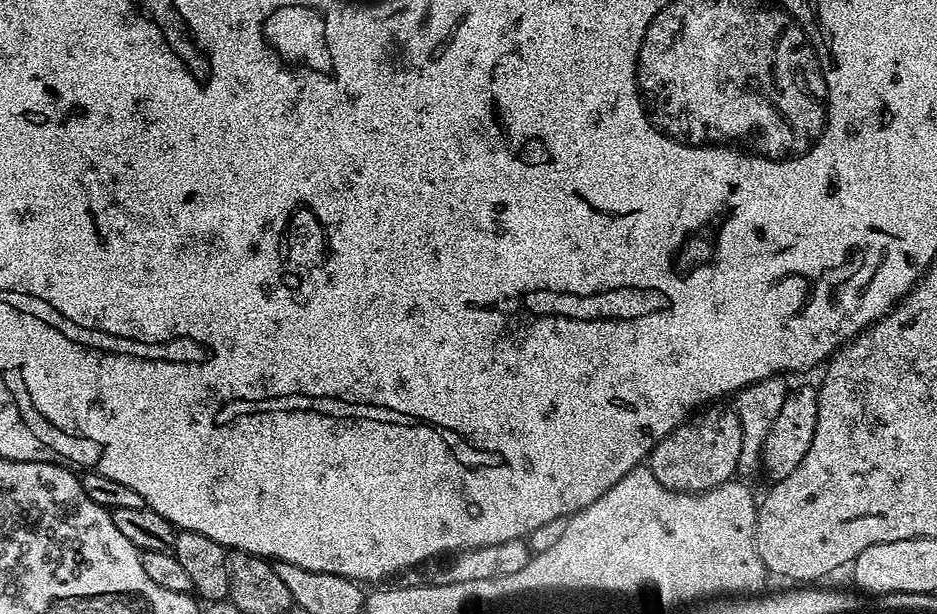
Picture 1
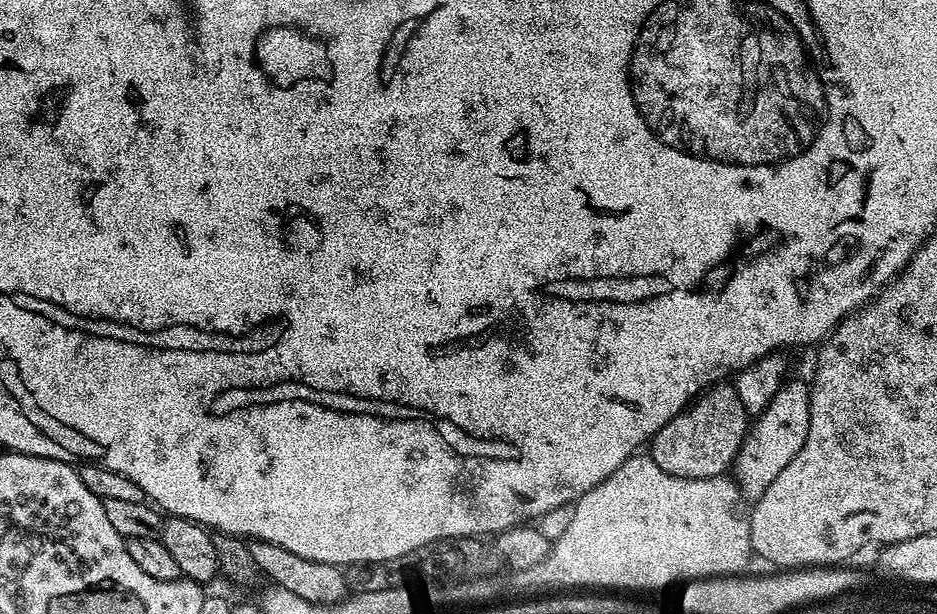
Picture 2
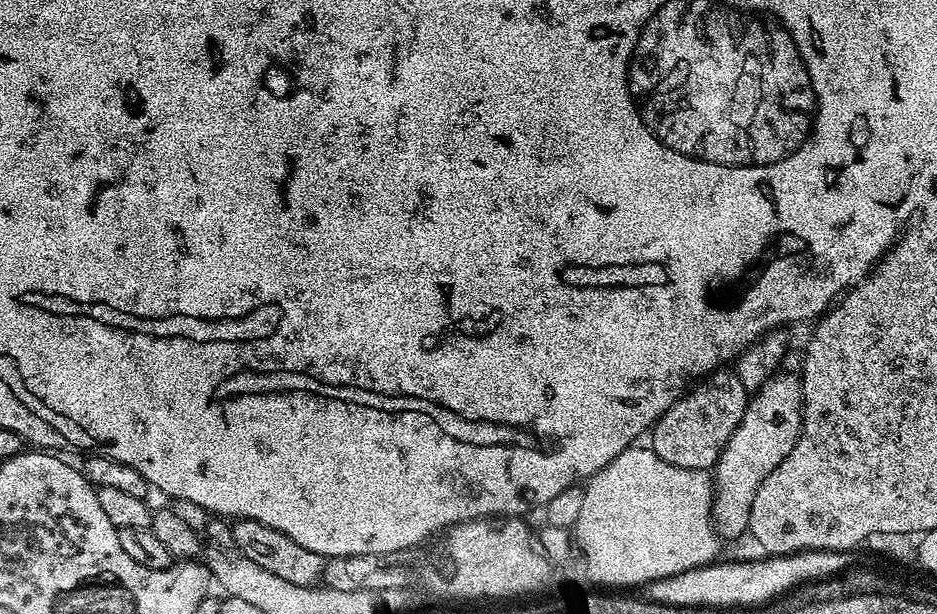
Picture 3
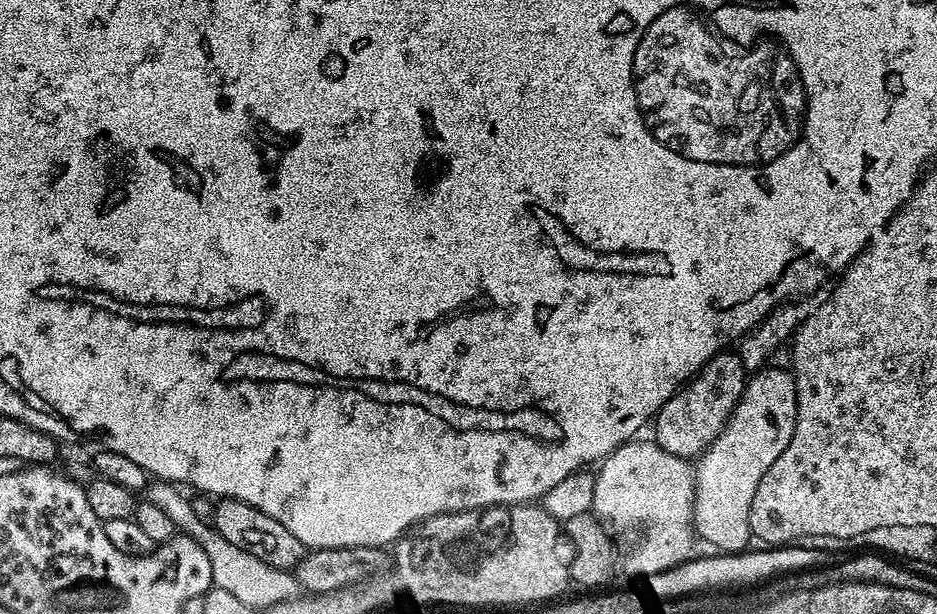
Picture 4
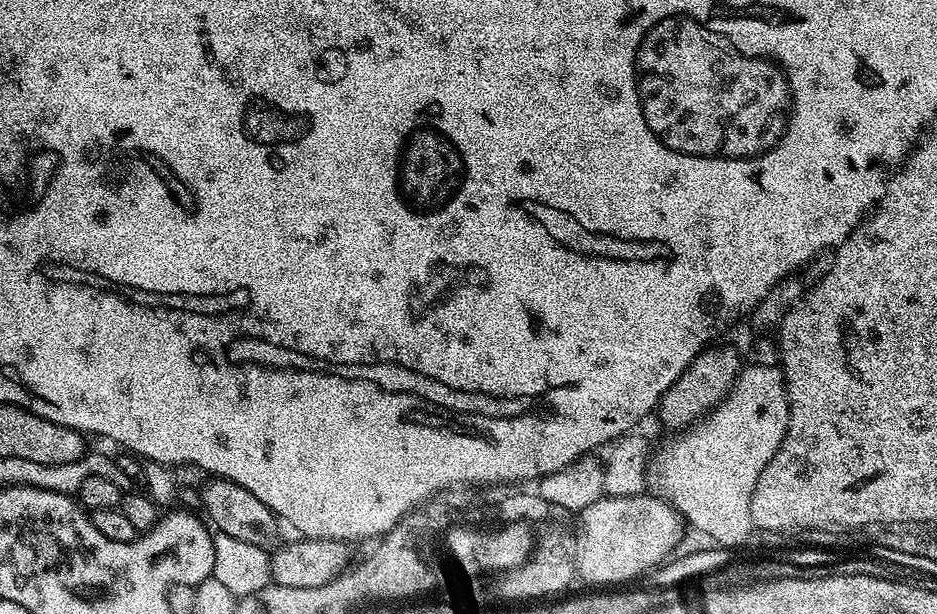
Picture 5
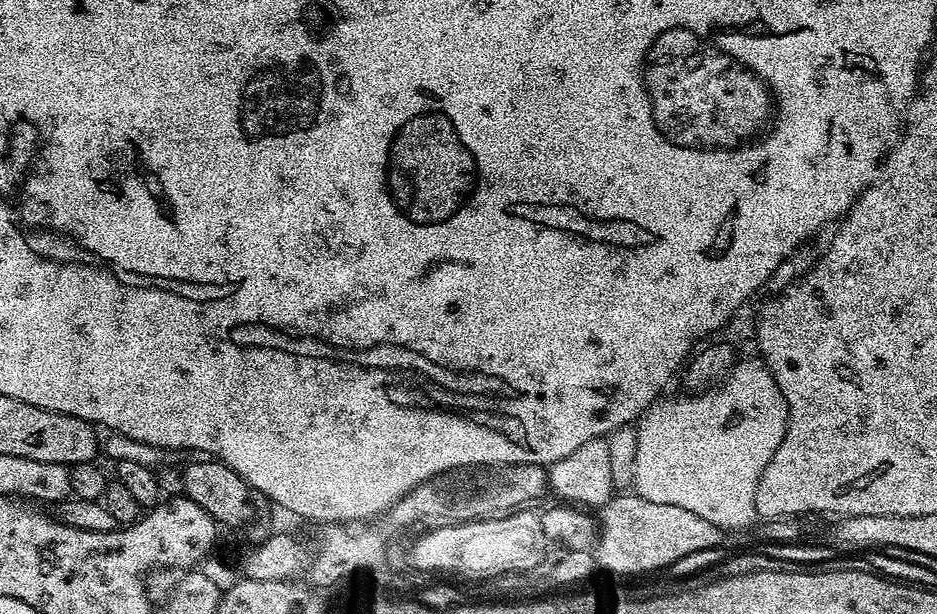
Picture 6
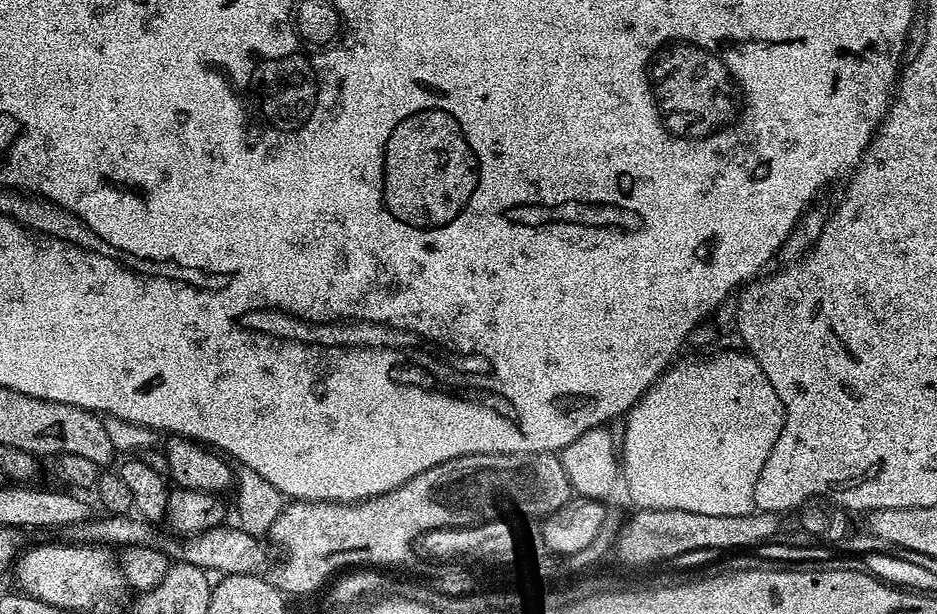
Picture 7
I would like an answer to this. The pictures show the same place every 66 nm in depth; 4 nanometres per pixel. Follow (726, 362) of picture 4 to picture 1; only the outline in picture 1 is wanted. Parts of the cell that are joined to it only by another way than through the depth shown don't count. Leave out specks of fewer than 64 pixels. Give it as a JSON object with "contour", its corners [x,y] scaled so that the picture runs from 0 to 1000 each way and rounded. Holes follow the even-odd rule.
{"contour":[[[756,661],[725,691],[692,738],[689,759],[717,801],[748,803],[782,780],[792,739],[792,694],[780,663]]]}

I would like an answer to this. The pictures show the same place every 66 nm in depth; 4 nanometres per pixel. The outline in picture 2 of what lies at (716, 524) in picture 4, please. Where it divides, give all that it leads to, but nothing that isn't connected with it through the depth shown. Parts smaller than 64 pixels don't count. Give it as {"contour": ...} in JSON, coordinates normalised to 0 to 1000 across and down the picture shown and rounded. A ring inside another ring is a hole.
{"contour":[[[842,617],[806,679],[783,751],[783,780],[795,816],[805,818],[813,811],[813,805],[818,805],[818,796],[822,793],[822,785],[826,785],[831,769],[846,749],[847,739],[856,733],[856,720],[860,720],[860,700],[864,700],[862,634],[863,627],[859,621],[857,625],[854,619]]]}

